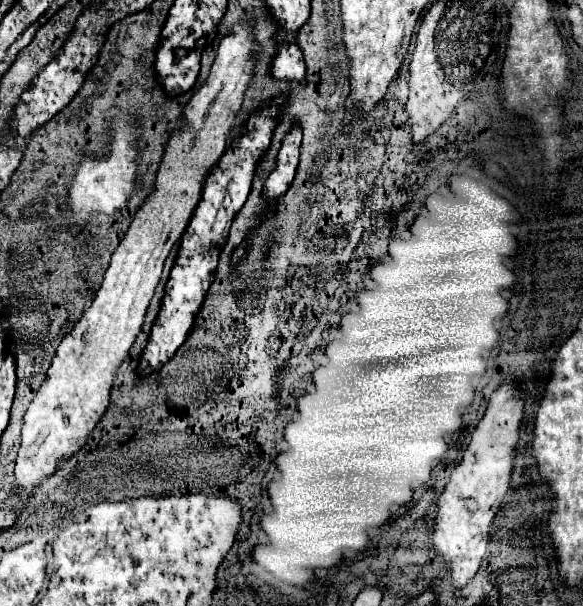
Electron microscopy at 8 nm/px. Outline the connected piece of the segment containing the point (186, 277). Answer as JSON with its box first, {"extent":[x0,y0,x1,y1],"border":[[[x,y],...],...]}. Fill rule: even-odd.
{"extent":[139,100,281,374],"border":[[[281,100],[271,102],[265,110],[253,114],[245,122],[241,138],[235,140],[233,148],[223,154],[219,166],[209,174],[207,184],[203,188],[203,196],[195,208],[195,214],[187,226],[185,234],[183,234],[179,256],[177,256],[177,266],[171,270],[171,278],[165,288],[161,310],[157,314],[157,320],[155,320],[151,336],[149,336],[149,344],[145,348],[143,358],[141,358],[139,370],[143,374],[149,374],[149,370],[161,368],[161,364],[165,364],[175,354],[175,350],[185,342],[185,338],[193,326],[193,318],[195,318],[195,314],[197,314],[197,310],[199,310],[199,306],[201,306],[201,302],[213,282],[213,272],[217,268],[219,250],[229,234],[231,220],[249,196],[255,164],[261,158],[261,154],[269,148],[279,102]]]}

